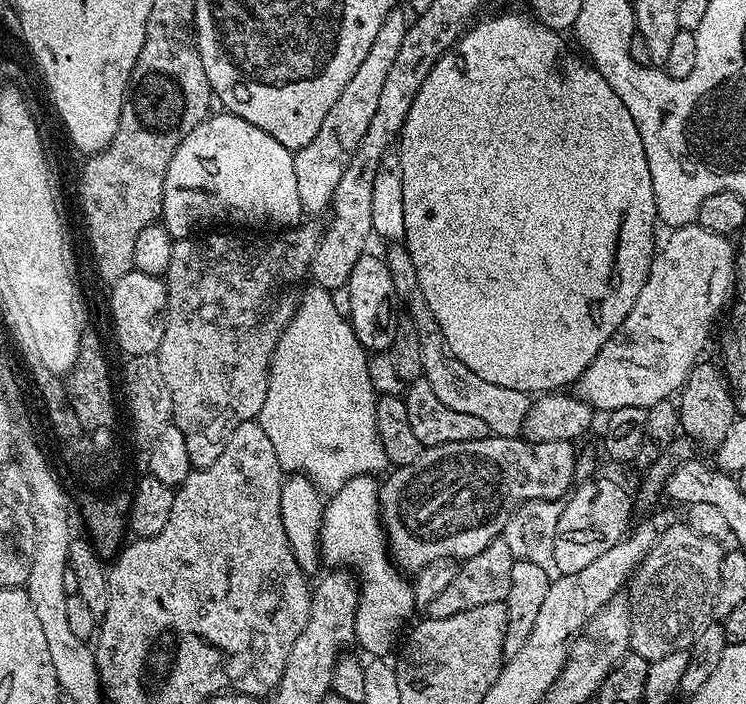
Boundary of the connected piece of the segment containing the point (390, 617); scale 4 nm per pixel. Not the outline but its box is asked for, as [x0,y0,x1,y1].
[320,476,418,658]

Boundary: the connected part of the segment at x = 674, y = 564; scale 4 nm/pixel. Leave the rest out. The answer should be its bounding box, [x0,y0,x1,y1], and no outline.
[626,522,725,661]

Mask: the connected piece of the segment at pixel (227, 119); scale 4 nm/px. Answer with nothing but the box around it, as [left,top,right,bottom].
[162,114,302,241]

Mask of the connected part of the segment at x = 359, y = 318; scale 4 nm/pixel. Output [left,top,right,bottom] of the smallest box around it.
[346,254,398,354]

